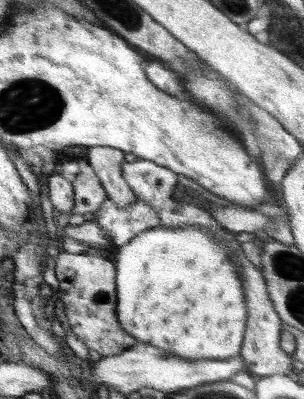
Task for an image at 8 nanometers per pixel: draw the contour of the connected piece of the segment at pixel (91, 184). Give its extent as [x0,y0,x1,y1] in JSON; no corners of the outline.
[74,174,108,214]

